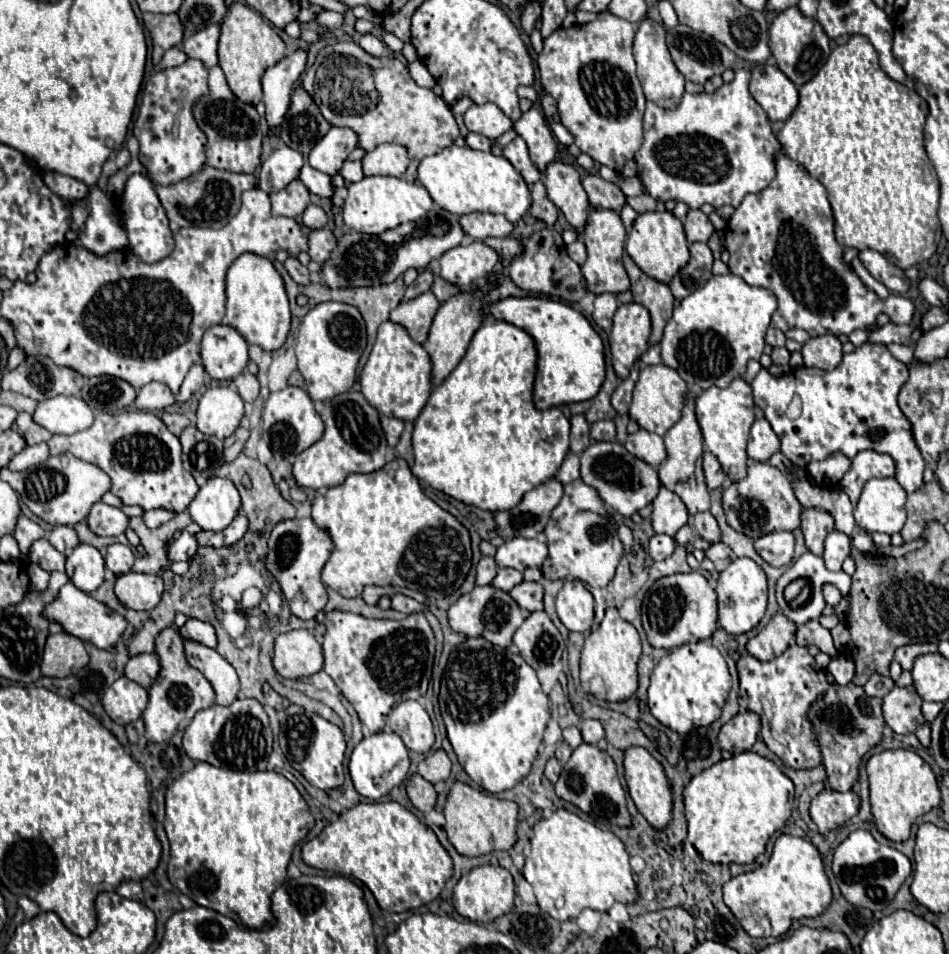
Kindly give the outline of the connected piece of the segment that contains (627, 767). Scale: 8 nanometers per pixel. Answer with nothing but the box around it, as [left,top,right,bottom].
[624,748,672,830]

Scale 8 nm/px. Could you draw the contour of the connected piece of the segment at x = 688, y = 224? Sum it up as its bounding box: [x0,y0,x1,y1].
[684,210,714,242]

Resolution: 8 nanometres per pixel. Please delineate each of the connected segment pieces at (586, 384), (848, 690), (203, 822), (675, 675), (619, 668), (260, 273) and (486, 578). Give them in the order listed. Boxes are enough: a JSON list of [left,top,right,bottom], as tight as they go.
[[484,298,604,410],[810,682,884,792],[164,762,314,928],[648,640,730,734],[580,608,642,702],[226,254,290,352],[476,556,496,586]]

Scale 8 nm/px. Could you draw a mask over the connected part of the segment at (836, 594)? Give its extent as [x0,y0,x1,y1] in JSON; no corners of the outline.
[824,584,842,606]

